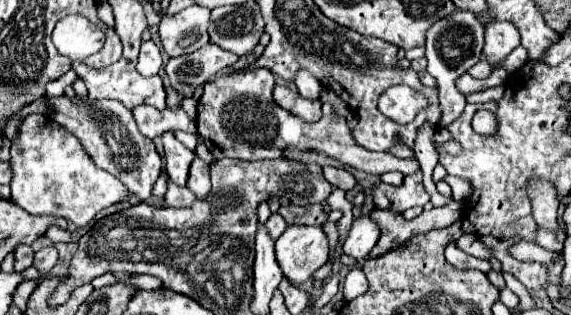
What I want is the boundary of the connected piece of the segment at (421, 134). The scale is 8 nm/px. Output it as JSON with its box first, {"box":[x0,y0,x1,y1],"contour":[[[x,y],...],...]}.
{"box":[414,125,452,207],"contour":[[[422,125],[416,133],[416,141],[414,141],[414,155],[418,157],[420,165],[422,165],[423,173],[423,185],[425,190],[430,195],[430,202],[435,207],[448,204],[452,201],[452,198],[442,197],[438,193],[436,184],[433,181],[432,175],[436,163],[438,163],[438,157],[434,153],[434,133],[436,129],[432,125]]]}

